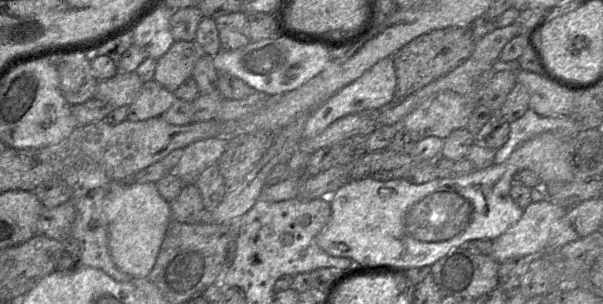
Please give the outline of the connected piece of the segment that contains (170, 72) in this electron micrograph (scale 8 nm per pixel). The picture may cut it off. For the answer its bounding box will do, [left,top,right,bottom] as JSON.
[153,41,206,92]

